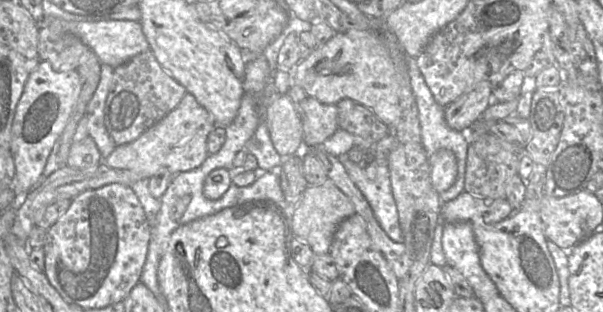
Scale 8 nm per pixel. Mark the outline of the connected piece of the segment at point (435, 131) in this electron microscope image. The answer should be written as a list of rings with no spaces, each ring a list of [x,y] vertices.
[[[407,56],[407,63],[409,69],[409,76],[412,91],[415,97],[415,101],[418,107],[418,117],[421,129],[421,144],[425,149],[428,156],[432,155],[440,149],[449,149],[451,150],[457,160],[457,177],[455,183],[447,190],[439,194],[440,207],[445,202],[455,199],[462,192],[464,192],[464,181],[465,181],[465,172],[466,172],[466,160],[469,143],[465,137],[466,132],[456,131],[451,129],[446,121],[444,116],[445,107],[440,106],[434,99],[429,87],[427,86],[424,77],[419,70],[416,59],[412,56]]]

